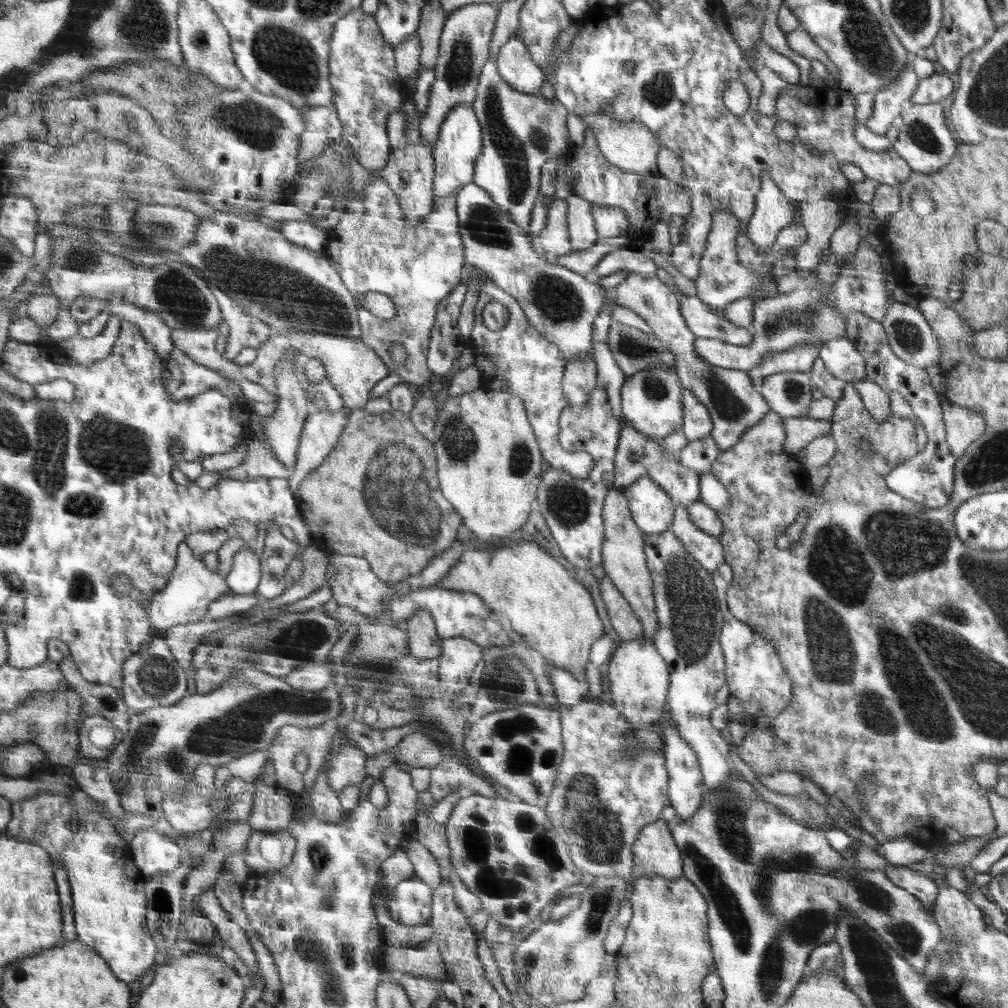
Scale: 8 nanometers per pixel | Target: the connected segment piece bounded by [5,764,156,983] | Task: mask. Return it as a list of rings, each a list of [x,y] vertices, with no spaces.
[[[49,764],[25,778],[26,800],[10,802],[12,819],[5,828],[5,832],[8,832],[9,836],[17,837],[18,841],[30,841],[42,846],[42,849],[48,850],[52,863],[59,864],[66,871],[73,898],[77,940],[96,949],[107,960],[109,967],[114,968],[113,972],[118,974],[118,978],[129,983],[136,980],[140,974],[144,974],[154,964],[154,956],[156,956],[156,945],[149,933],[146,920],[147,898],[144,898],[144,895],[147,880],[138,880],[142,876],[134,864],[124,864],[128,856],[128,843],[124,836],[120,836],[109,818],[98,811],[80,811],[72,818],[73,808],[70,799],[74,792],[38,793],[42,790],[42,776],[46,774],[69,776],[66,768],[60,764]]]

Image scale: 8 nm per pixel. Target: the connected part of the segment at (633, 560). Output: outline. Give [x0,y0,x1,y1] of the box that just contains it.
[601,488,658,640]

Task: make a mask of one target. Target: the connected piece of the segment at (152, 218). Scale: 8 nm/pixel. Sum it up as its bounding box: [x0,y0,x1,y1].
[131,206,200,256]

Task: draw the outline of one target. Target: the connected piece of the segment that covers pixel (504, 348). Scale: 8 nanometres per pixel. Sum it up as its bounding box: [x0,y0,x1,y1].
[468,279,593,478]

